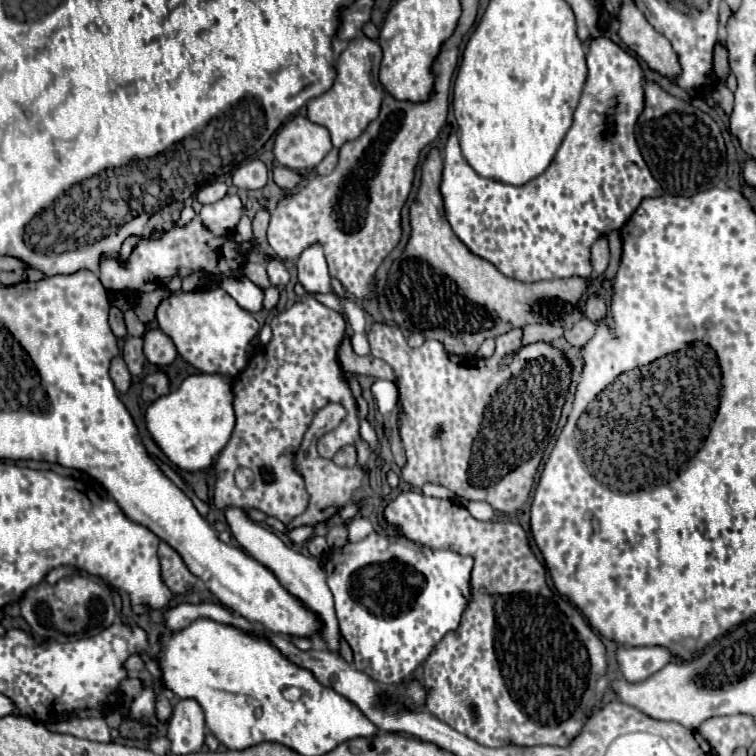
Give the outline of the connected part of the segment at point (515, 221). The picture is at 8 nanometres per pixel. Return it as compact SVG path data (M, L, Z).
M593 38L587 54L587 82L581 94L581 102L573 116L573 126L565 134L561 148L557 150L551 166L535 180L525 186L509 186L495 180L481 178L463 160L459 138L449 136L445 144L441 196L445 216L453 232L465 242L465 246L489 260L501 274L521 280L539 282L553 278L591 276L591 254L589 248L595 240L611 230L619 230L631 214L637 210L643 198L657 198L663 194L657 180L651 176L635 137L635 122L643 112L643 70L631 54L619 48L609 38Z

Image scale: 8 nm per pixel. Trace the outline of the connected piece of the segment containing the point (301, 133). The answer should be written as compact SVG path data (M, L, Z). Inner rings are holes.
M293 116L279 128L273 152L277 162L291 170L311 170L331 148L327 128L307 120L305 116Z

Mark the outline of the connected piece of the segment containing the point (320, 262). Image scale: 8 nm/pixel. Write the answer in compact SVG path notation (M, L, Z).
M311 244L305 248L297 260L299 282L307 288L307 292L329 292L331 276L327 270L327 262L323 256L323 248L319 244Z

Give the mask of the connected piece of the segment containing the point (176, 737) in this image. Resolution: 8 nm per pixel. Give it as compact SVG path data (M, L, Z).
M183 698L173 706L167 738L171 740L173 754L193 754L201 750L205 738L205 720L197 700Z

